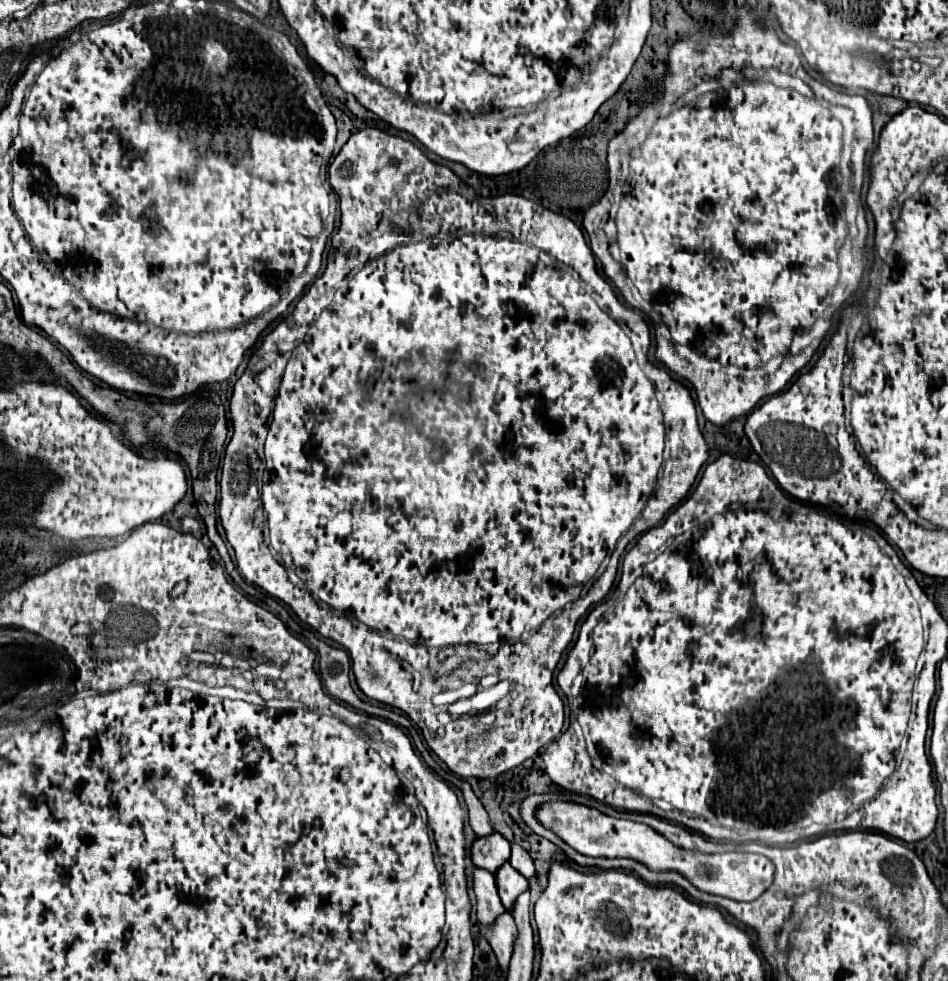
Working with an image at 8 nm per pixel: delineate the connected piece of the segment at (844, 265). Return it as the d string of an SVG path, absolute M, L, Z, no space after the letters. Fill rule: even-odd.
M739 7L739 9L737 9L737 27L735 27L735 29L733 29L733 31L731 31L731 33L729 33L729 35L717 35L717 33L713 33L713 35L711 35L711 33L695 33L695 35L693 35L693 37L685 37L685 39L683 39L683 41L677 41L677 43L673 43L673 47L671 47L671 51L669 51L669 75L667 75L667 77L664 77L664 90L663 90L663 96L662 96L662 97L660 97L660 98L657 98L657 99L655 99L655 100L653 100L653 101L651 101L651 102L648 102L648 103L647 103L647 104L646 104L646 103L644 103L644 104L643 104L643 105L642 105L642 106L641 106L641 108L640 108L640 112L639 112L639 113L638 113L638 114L637 114L637 115L636 115L636 116L635 116L635 117L634 117L634 118L632 118L632 119L630 119L630 120L629 120L629 121L628 121L628 123L627 123L627 124L626 124L626 126L625 126L625 128L624 128L624 129L623 129L623 130L622 130L622 131L621 131L621 132L620 132L620 133L618 133L618 134L616 134L616 135L615 135L615 136L614 136L614 137L613 137L613 138L612 138L612 139L611 139L611 140L610 140L610 142L609 142L609 144L608 144L608 148L607 148L607 165L608 165L608 173L609 173L609 184L610 184L610 185L609 185L609 187L608 187L608 190L607 190L607 192L606 192L606 193L605 193L605 195L603 195L603 197L602 197L602 198L601 198L601 201L597 201L597 203L595 203L595 205L593 205L593 207L589 207L589 209L587 209L587 211L584 211L584 213L583 213L583 216L582 216L582 226L583 226L583 228L584 228L584 229L585 229L585 231L587 231L587 235L589 235L589 246L590 246L590 248L591 248L591 250L592 250L592 251L593 251L593 253L595 253L595 255L597 255L597 257L599 257L599 259L601 259L601 263L603 263L603 271L605 271L605 273L607 273L607 277L609 277L609 279L611 279L611 281L613 281L613 283L615 283L615 285L617 285L617 289L619 289L619 291L621 291L621 293L623 293L623 297L625 297L625 302L626 302L626 303L627 303L627 304L628 304L628 305L629 305L629 306L631 306L631 307L633 307L633 308L635 308L635 309L638 309L638 310L640 310L640 311L641 311L641 312L642 312L642 313L644 313L644 314L646 314L646 315L648 315L648 314L649 314L649 313L650 313L650 312L651 312L651 311L652 311L652 307L651 307L651 305L653 305L653 311L657 311L657 313L659 313L659 315L661 315L661 319L663 319L663 323L665 323L665 329L667 329L667 331L669 331L669 337L671 337L671 339L669 339L669 337L665 337L665 335L663 335L663 333L659 333L659 335L661 335L661 337L659 337L659 345L657 345L657 359L659 359L659 361L663 361L663 363L665 363L665 365L667 365L667 367L669 367L669 369L671 369L671 371L675 371L675 373L679 373L679 375L681 375L681 377L685 377L685 379L689 379L689 381L691 381L691 383L693 383L693 387L695 387L695 389L697 389L697 397L699 397L699 405L701 405L701 409L703 409L703 415L705 415L705 417L707 417L707 419L709 419L709 421L711 421L711 423L715 423L715 425L725 425L725 423L729 423L729 421L731 421L731 419L737 419L737 417L741 417L741 415L747 415L747 413L749 413L749 411L751 411L751 409L753 409L753 407L755 407L755 405L757 405L757 403L759 403L759 401L761 401L761 399L763 399L763 397L769 397L769 395L775 395L775 393L777 393L777 391L781 391L781 389L783 389L783 387L785 387L785 385L787 385L787 383L789 383L789 381L791 381L791 377L793 377L793 375L795 375L795 373L797 373L797 371L799 371L799 369L801 369L801 367L805 367L805 365L807 365L807 363L809 363L809 359L811 359L811 355L813 355L813 353L815 353L815 347L817 347L817 343L815 343L815 345L809 345L809 347L805 347L805 349L801 349L801 351L799 351L799 353L797 353L797 355L791 355L791 353L789 353L789 345L791 345L791 339L793 339L793 335L795 335L795 333L799 333L799 331L801 331L801 329L805 329L805 327L811 327L811 325L813 325L813 323L815 323L815 319L817 319L817 317L819 317L819 315L821 315L821 313L823 313L823 311L825 311L825 310L826 310L826 309L827 309L827 308L828 308L828 307L829 307L829 306L830 306L830 311L831 311L831 312L832 312L832 316L835 316L835 315L836 315L836 314L837 314L837 313L838 313L838 312L839 312L839 311L840 311L840 310L841 310L841 309L842 309L842 308L840 308L840 307L842 307L842 306L844 306L844 305L845 305L845 304L846 304L846 303L847 303L847 301L848 301L848 299L849 299L849 298L850 298L850 297L851 297L851 296L852 296L852 295L853 295L853 294L855 294L855 293L856 293L856 292L857 292L857 291L858 291L858 290L859 290L859 288L860 288L860 283L861 283L861 278L862 278L862 275L863 275L863 274L864 274L864 272L865 272L865 271L866 271L866 270L867 270L867 268L868 268L868 266L869 266L869 261L868 261L868 259L867 259L867 258L866 258L866 239L867 239L867 235L868 235L868 224L867 224L867 220L866 220L866 210L865 210L865 207L864 207L864 205L863 205L863 203L862 203L862 202L861 202L861 190L862 190L862 187L863 187L863 183L864 183L864 178L865 178L865 172L866 172L866 171L867 171L867 163L868 163L868 160L869 160L869 157L870 157L870 154L871 154L871 152L872 152L872 149L873 149L873 148L874 148L874 145L875 145L875 143L874 143L874 130L873 130L873 118L872 118L872 111L871 111L871 109L869 109L869 105L867 105L867 101L865 101L865 97L863 97L863 95L861 95L861 93L859 93L859 89L861 89L861 87L841 87L841 85L833 85L833 83L829 83L829 81L827 81L827 79L825 79L825 77L823 77L823 75L821 75L821 73L819 73L819 69L813 69L813 67L811 67L811 65L809 65L809 63L807 63L807 59L805 59L805 57L803 57L803 53L801 53L801 47L797 47L797 43L795 43L795 41L791 41L791 39L789 39L789 37L787 37L787 35L785 35L785 33L783 33L783 29L781 29L781 25L779 25L779 19L777 19L777 15L775 15L775 17L771 17L771 21L773 21L773 23L771 23L771 25L765 25L765 26L764 26L764 25L762 25L762 24L761 24L761 23L760 23L760 22L763 22L763 21L761 21L761 17L755 17L755 13L753 13L753 11L751 11L751 7ZM711 89L718 89L718 93L715 93L715 95L703 95L703 94L705 94L705 93L707 93L707 92L708 92L708 91L709 91L709 90L711 90ZM623 162L624 162L624 163L628 163L628 164L629 164L629 168L622 168L622 163L623 163ZM627 275L629 275L629 279L631 279L631 281L633 281L633 285L635 285L635 287L637 287L637 289L639 289L639 293L641 293L641 297L643 297L643 299L642 299L642 303L639 303L639 302L638 302L638 301L637 301L637 300L636 300L636 299L635 299L635 298L634 298L634 295L633 295L633 292L632 292L632 289L631 289L631 288L630 288L630 287L629 287L629 285L627 285L627 283L626 283L626 278L627 278ZM675 343L683 343L683 345L689 345L689 347L693 347L693 349L695 349L695 351L697 351L697 353L699 353L699 355L707 355L707 357L713 357L713 359L719 359L719 361L721 361L721 365L727 365L727 363L737 363L737 365L739 365L739 367L751 367L751 369L755 369L755 367L763 367L763 365L765 365L765 363L767 363L767 361L769 361L769 359L771 359L771 357L777 357L777 355L783 355L783 357L785 357L785 361L783 361L783 365L781 365L781 367L779 367L779 369L777 369L777 371L775 371L775 373L773 373L773 375L765 375L765 377L761 377L761 375L755 375L755 377L751 377L751 379L745 379L745 377L731 377L731 375L727 375L727 373L713 373L713 371L705 371L705 369L697 369L697 367L693 367L693 365L691 365L691 363L689 363L689 361L685 361L685 359L683 359L683 357L681 357L681 355L679 355L679 353L677 353L677 349L675 349Z

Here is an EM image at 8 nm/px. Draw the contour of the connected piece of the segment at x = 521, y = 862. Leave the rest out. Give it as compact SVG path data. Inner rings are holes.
M511 845L511 861L509 863L527 879L531 879L535 875L535 865L533 865L531 855L519 845Z

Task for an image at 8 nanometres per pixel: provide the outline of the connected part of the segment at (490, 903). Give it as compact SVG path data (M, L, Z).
M475 869L473 873L473 889L477 897L477 919L481 925L491 925L495 917L499 917L505 907L499 901L495 877L483 869Z

